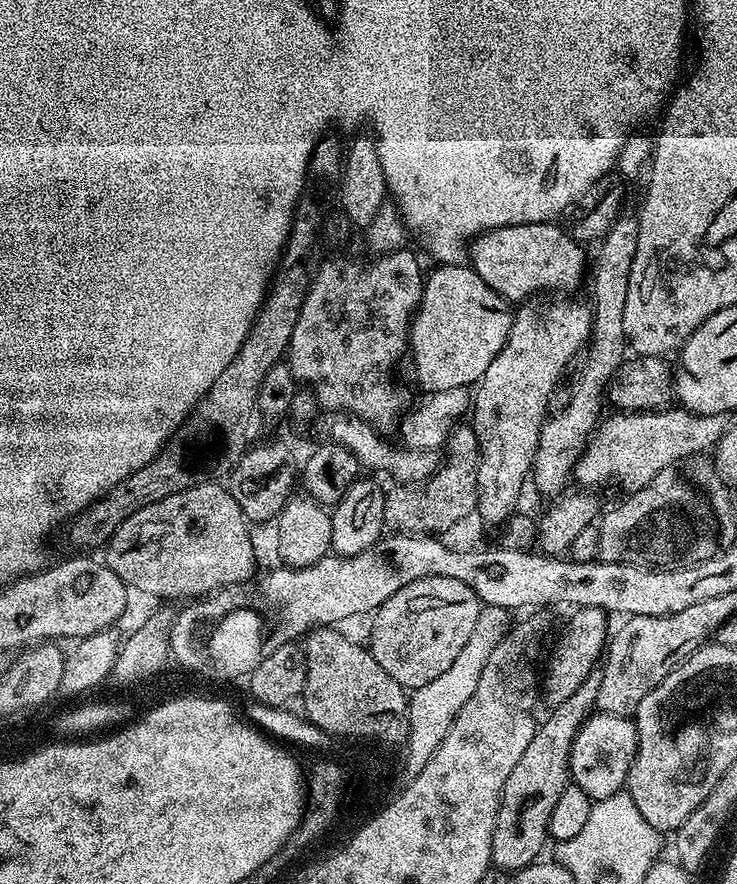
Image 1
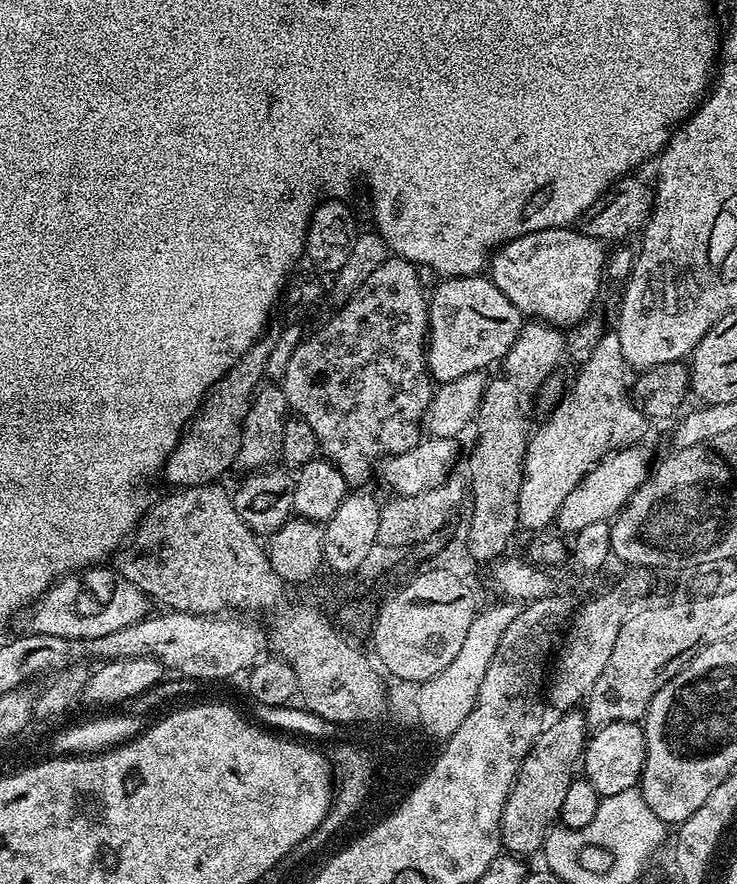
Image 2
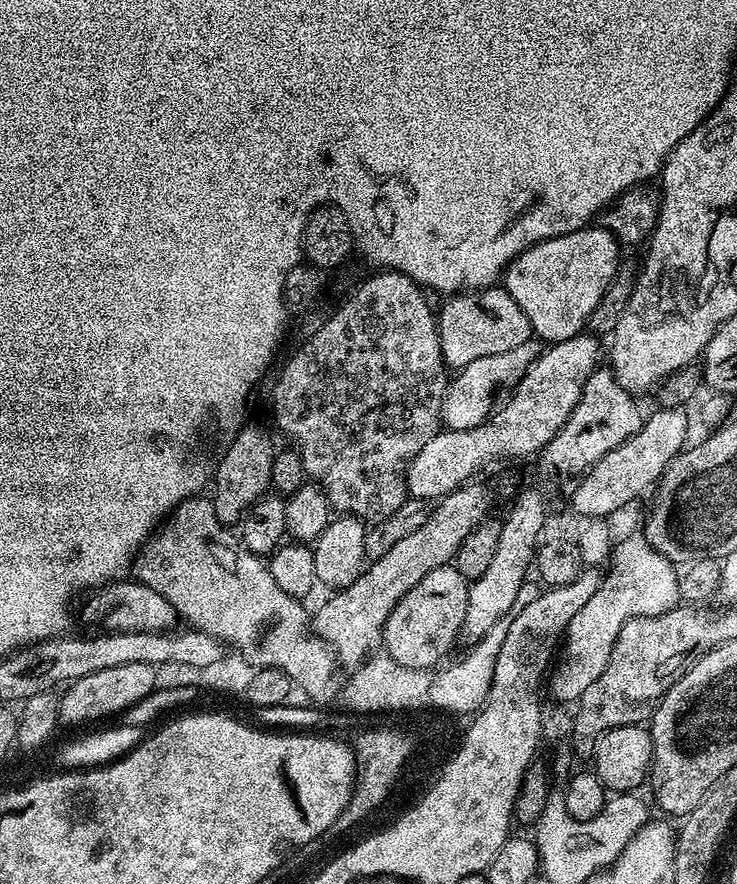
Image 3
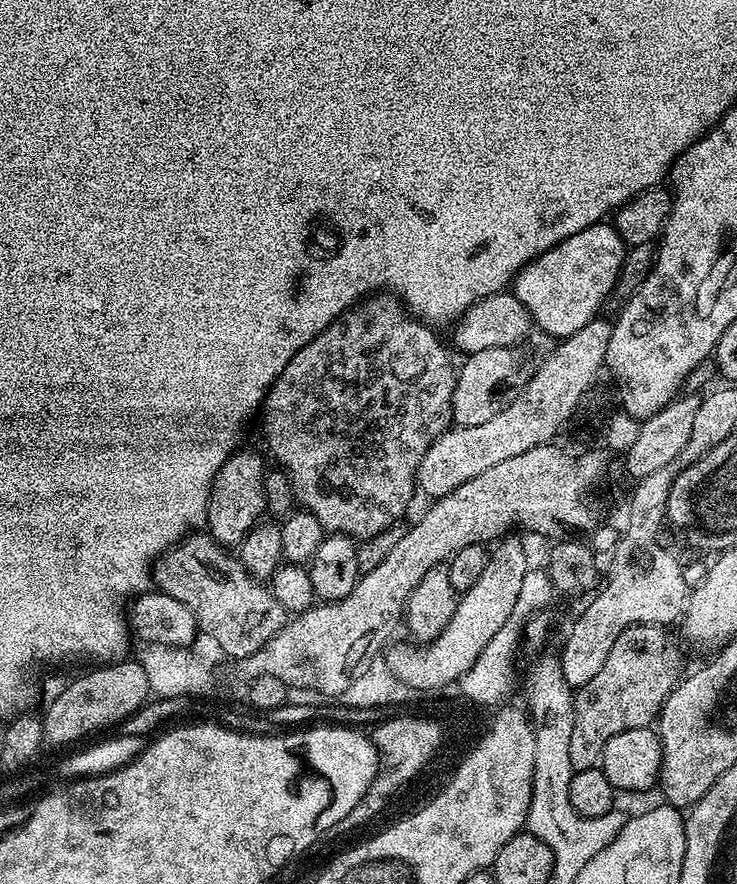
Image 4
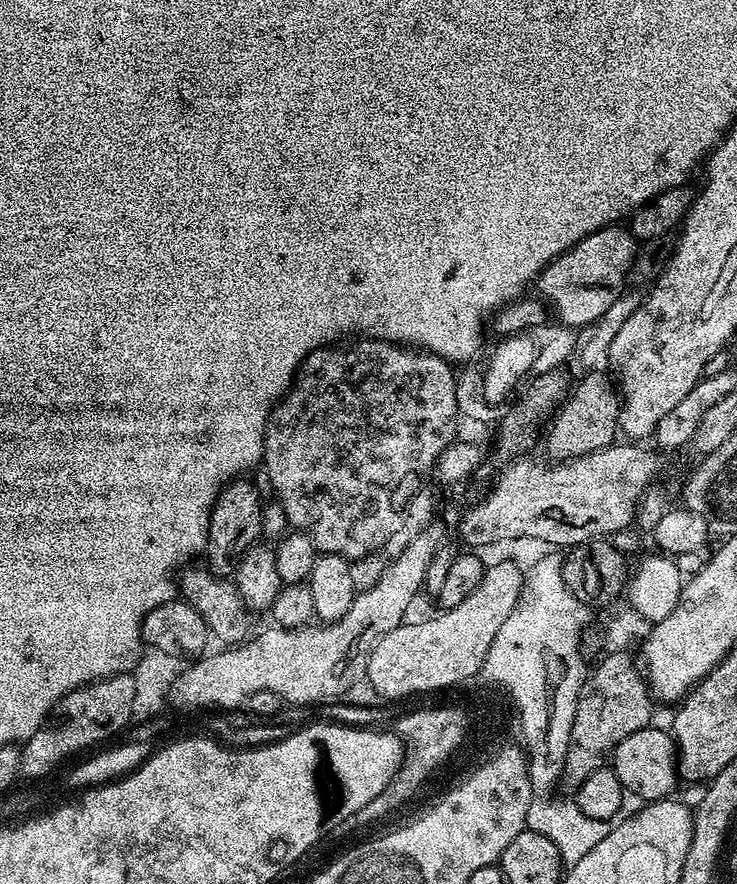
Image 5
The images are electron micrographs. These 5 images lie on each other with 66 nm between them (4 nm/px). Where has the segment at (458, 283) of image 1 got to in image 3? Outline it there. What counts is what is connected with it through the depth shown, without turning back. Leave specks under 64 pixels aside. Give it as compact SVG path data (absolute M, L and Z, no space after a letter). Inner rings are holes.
M502 286L469 290L445 300L448 301L438 308L438 331L444 363L449 369L467 368L478 358L513 352L533 339L526 314Z

